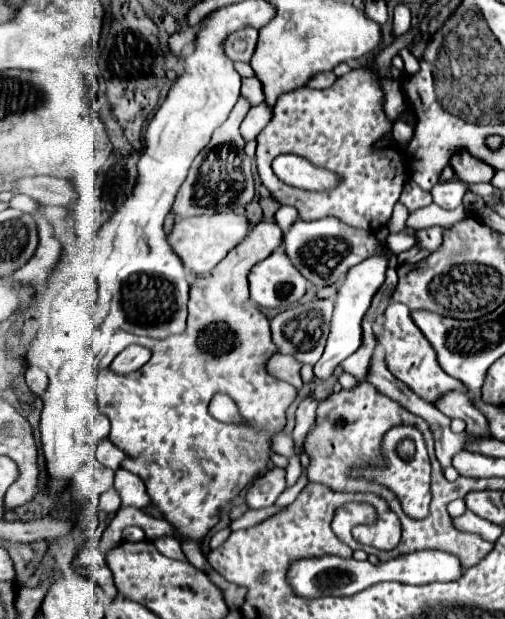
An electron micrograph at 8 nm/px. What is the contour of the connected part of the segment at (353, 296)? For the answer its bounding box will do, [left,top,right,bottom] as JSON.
[315,226,392,380]

